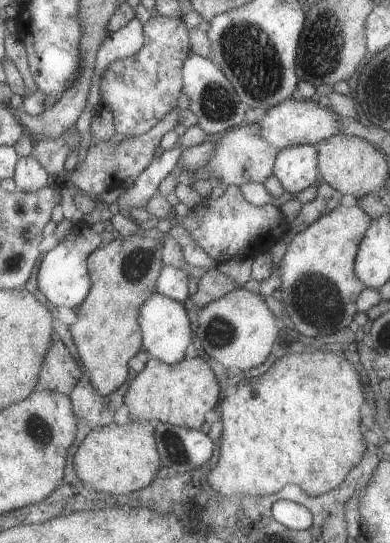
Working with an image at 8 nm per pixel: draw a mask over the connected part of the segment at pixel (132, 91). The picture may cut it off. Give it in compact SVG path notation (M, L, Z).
M150 17L145 25L145 46L132 57L112 62L102 74L102 100L116 118L116 129L128 138L148 133L179 106L184 88L184 62L194 53L190 29L181 18Z

